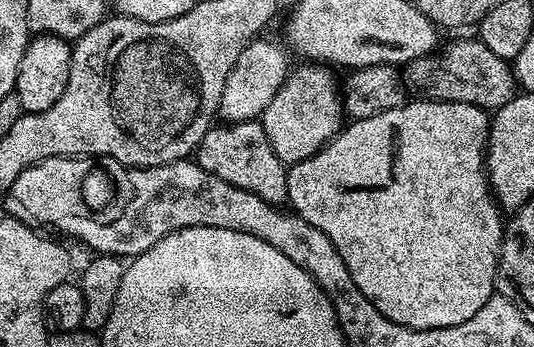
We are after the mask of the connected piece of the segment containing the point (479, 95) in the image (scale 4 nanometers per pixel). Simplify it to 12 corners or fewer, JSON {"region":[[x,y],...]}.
{"region":[[451,41],[405,66],[406,88],[497,110],[512,66],[483,41]]}

